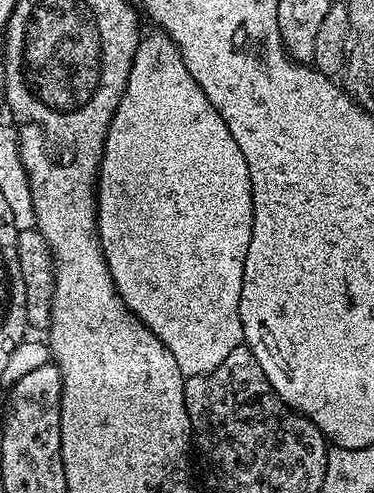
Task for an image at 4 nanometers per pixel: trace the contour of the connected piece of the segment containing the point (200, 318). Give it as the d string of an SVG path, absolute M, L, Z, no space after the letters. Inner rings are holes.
M152 30L152 35L144 34L139 41L139 48L133 59L129 81L125 85L125 93L113 113L113 121L109 125L107 140L103 146L103 159L99 162L99 177L97 180L97 210L99 212L99 238L103 241L105 261L111 270L111 276L115 282L115 288L119 296L125 301L125 305L134 313L145 326L153 332L173 353L173 361L181 369L186 377L189 375L204 375L233 349L237 349L243 343L243 326L241 325L241 281L245 273L245 253L249 253L249 241L253 233L253 193L251 192L251 178L249 177L249 165L237 149L237 141L233 141L233 133L229 133L229 125L217 113L217 109L209 101L209 97L201 89L189 73L179 47L165 31Z

